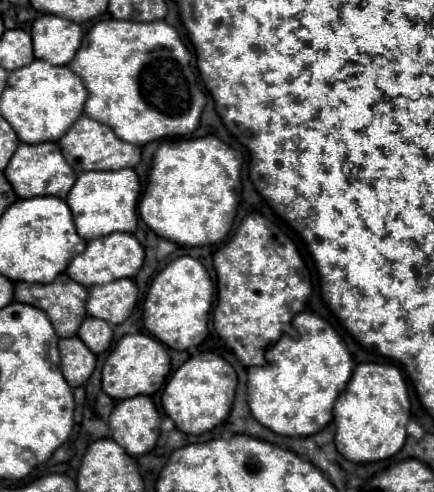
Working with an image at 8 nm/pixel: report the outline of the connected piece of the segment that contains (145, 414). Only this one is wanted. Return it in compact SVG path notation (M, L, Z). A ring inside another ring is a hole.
M150 396L120 400L108 420L110 436L130 456L142 456L156 446L160 434L160 414Z

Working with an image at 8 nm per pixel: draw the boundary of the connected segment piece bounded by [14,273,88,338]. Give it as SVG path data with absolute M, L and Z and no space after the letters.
M66 273L59 275L52 284L24 284L24 282L14 284L14 300L44 310L60 338L76 336L82 320L86 318L86 298L88 298L88 290L82 284L70 280Z

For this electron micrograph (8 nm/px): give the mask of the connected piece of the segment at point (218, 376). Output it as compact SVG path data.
M204 351L188 358L168 380L162 392L164 412L176 420L176 428L186 434L204 434L222 424L232 408L236 392L236 372L222 356Z

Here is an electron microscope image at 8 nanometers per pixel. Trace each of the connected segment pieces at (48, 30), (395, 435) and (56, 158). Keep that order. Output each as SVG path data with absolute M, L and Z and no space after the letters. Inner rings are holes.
M42 14L32 24L30 34L34 42L34 56L54 66L70 64L82 40L82 28L76 22L54 14Z
M358 364L346 390L334 404L336 448L350 462L378 462L394 456L406 442L410 400L402 370L394 364Z
M56 142L20 144L18 150L14 152L8 168L4 170L4 174L20 198L34 198L34 196L46 196L46 194L66 198L72 184L76 182L76 174L64 160Z

